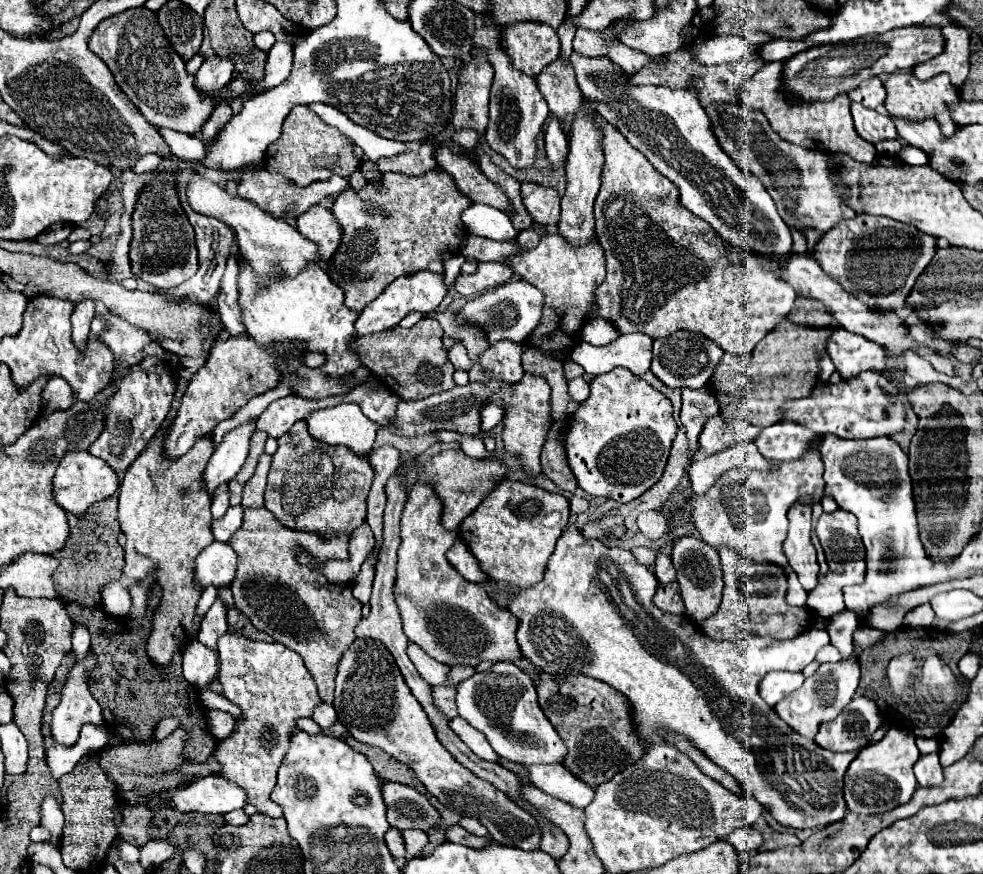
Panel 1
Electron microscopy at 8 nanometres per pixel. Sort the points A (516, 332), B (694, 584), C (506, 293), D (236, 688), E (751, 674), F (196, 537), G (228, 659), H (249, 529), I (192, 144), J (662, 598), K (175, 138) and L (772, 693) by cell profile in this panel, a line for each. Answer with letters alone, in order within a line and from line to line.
A C
B
D G
E
F
H
I K
J
L

